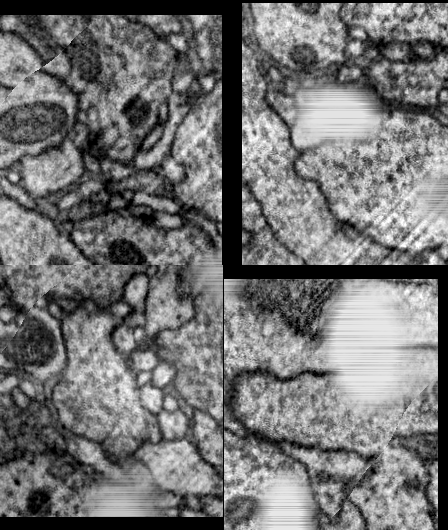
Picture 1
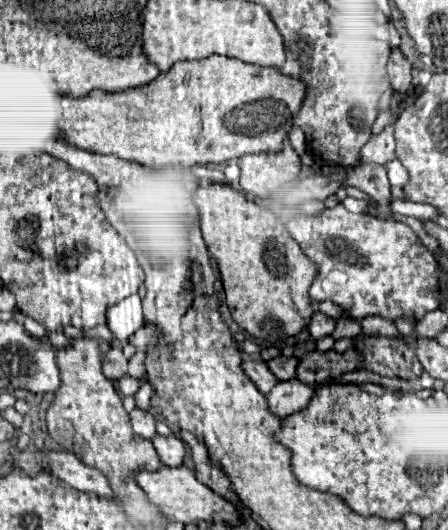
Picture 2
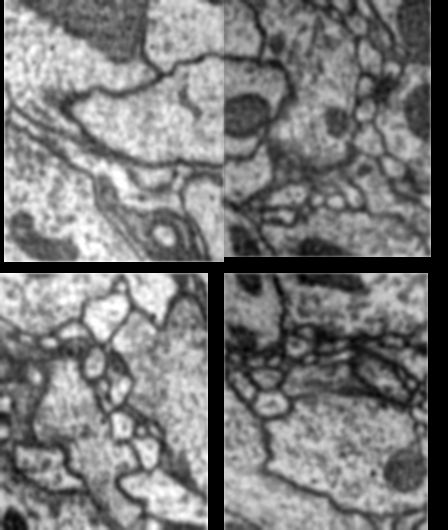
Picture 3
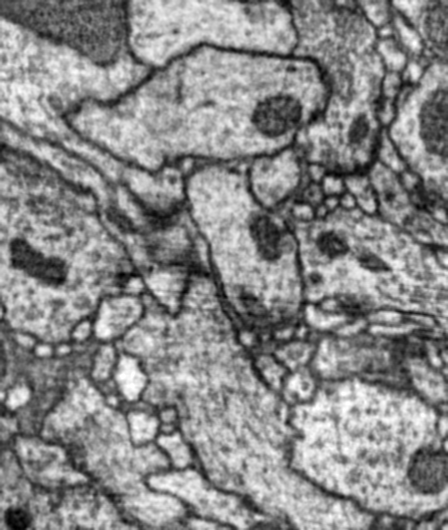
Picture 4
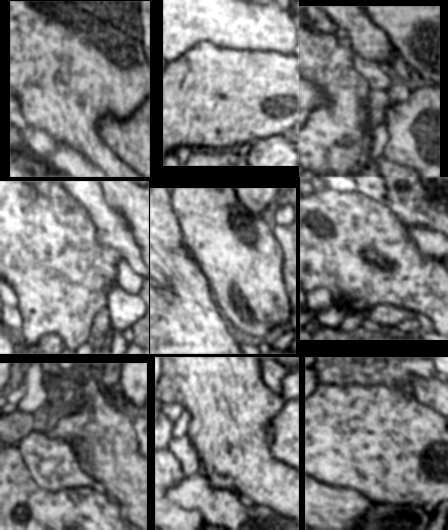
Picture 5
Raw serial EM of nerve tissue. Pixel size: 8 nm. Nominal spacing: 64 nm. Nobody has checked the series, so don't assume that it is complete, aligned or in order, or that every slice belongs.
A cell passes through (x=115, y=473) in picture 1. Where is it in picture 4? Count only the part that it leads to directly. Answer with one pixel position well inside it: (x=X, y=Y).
(x=49, y=466)

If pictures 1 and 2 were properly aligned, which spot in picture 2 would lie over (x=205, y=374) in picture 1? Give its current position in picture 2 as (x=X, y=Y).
(x=198, y=398)

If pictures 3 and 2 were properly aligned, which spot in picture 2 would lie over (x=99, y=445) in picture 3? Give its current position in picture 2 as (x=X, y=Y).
(x=120, y=442)

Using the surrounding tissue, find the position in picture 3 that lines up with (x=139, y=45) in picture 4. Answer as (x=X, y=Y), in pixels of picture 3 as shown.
(x=151, y=53)

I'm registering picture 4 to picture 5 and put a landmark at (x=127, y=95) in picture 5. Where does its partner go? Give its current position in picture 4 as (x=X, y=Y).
(x=110, y=94)

